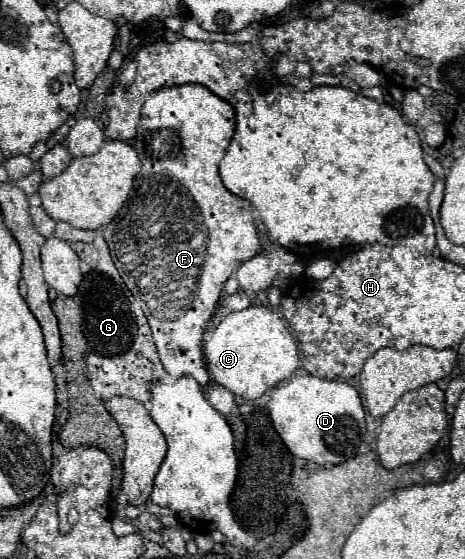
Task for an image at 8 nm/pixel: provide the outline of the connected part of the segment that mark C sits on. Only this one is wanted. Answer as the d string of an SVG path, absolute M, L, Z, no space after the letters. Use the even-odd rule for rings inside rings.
M264 288L260 292L246 292L250 296L250 306L246 310L228 310L226 306L228 296L222 297L203 335L203 344L210 378L216 384L228 388L234 396L240 396L250 403L260 402L258 399L264 398L264 401L261 401L267 402L268 410L270 392L276 386L286 384L290 376L304 374L306 370L302 368L296 338L282 324L282 318L270 312L267 306L253 304L252 299L267 289Z

